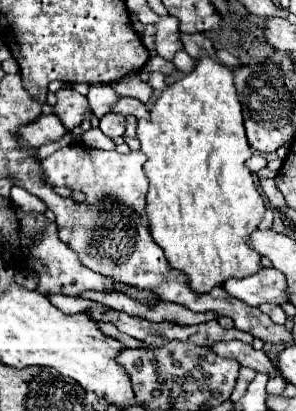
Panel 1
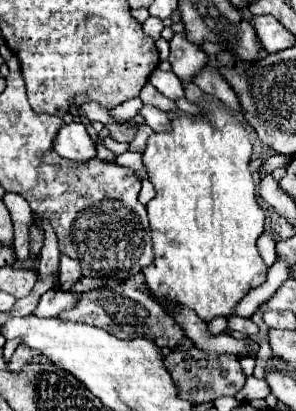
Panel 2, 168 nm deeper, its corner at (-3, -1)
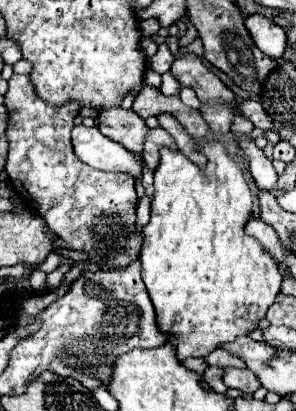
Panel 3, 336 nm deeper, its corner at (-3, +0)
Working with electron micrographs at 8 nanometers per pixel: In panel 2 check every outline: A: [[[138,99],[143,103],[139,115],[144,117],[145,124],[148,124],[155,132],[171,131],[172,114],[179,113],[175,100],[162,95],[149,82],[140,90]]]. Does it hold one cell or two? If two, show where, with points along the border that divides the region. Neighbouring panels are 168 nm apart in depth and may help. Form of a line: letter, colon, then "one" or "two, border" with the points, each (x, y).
A: two, border (143, 104), (149, 103), (171, 115)

